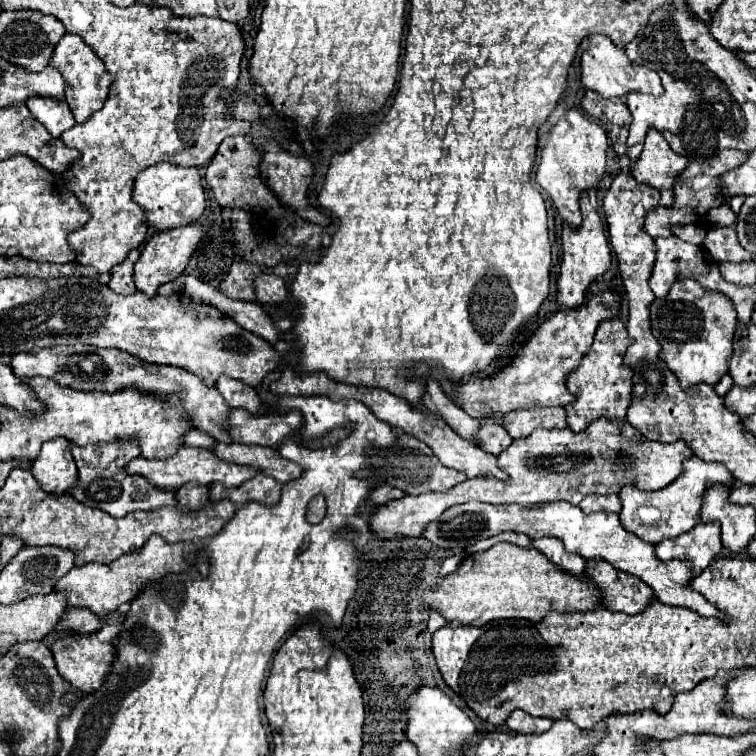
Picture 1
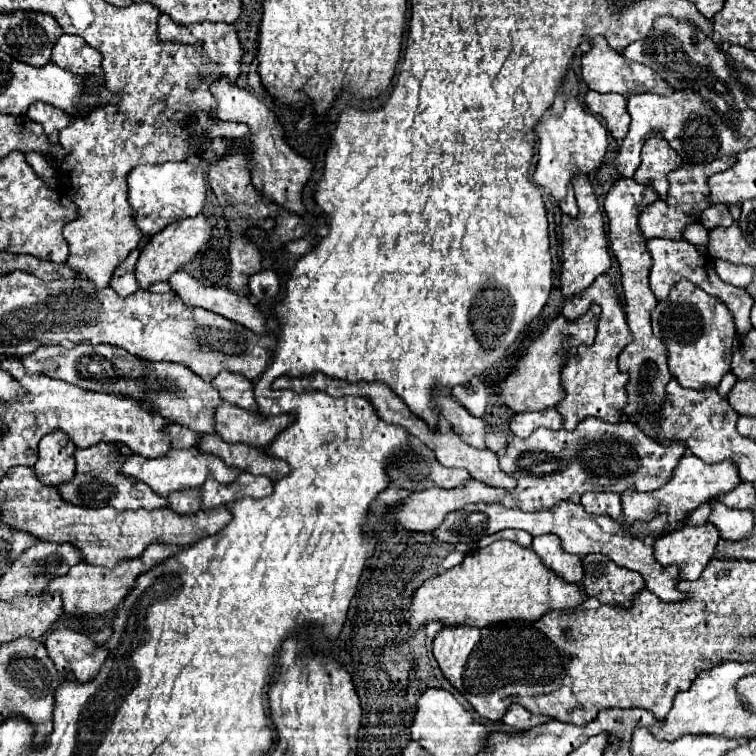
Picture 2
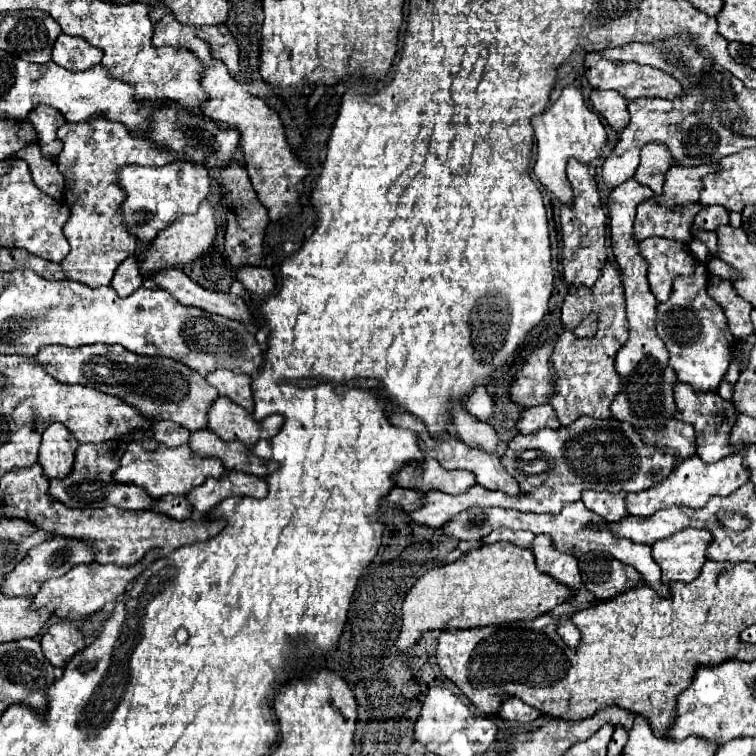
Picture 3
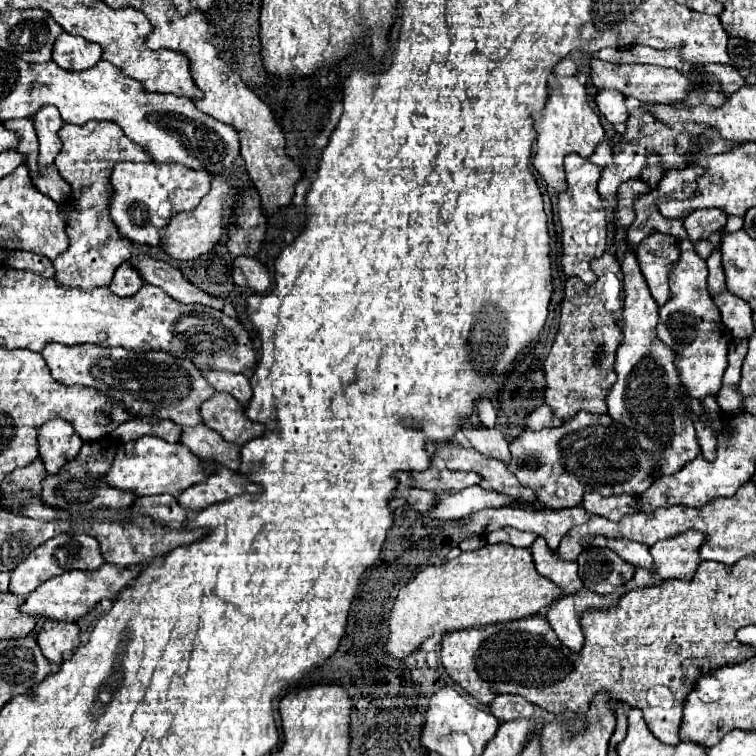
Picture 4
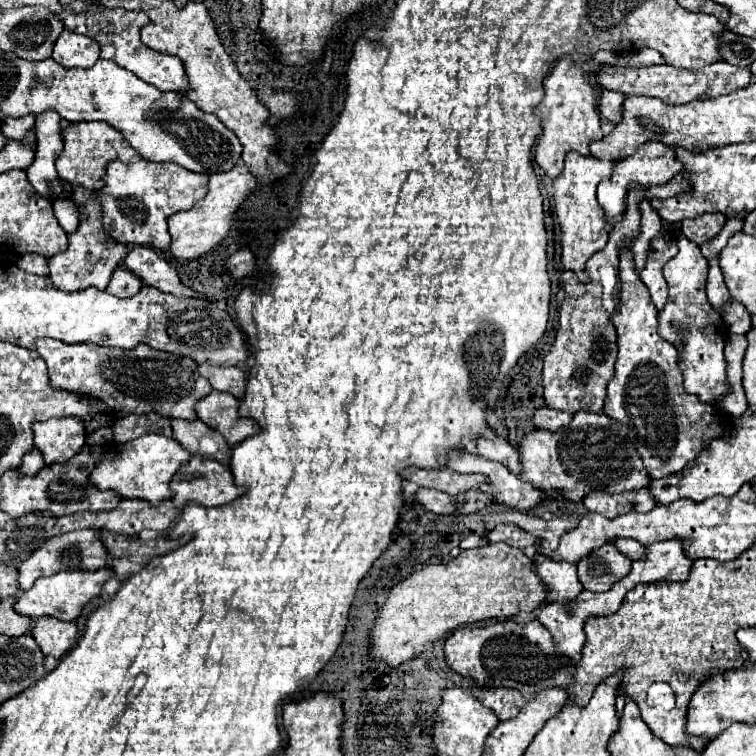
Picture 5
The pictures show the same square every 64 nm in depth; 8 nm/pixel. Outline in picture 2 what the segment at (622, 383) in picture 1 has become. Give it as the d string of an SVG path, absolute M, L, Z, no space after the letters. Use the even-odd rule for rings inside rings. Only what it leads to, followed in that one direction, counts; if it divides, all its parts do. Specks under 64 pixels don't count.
M608 274L598 276L598 280L590 288L586 288L580 296L574 294L572 298L568 298L564 302L562 314L566 316L566 320L578 320L582 314L588 312L592 304L598 304L602 308L602 320L598 326L596 342L592 346L580 344L576 352L568 352L568 356L564 356L564 364L560 372L564 398L556 406L556 410L562 414L566 430L576 428L576 424L588 416L594 416L606 422L620 422L622 420L620 410L626 404L628 374L618 372L618 354L624 350L626 344L630 344L632 338L630 338L630 328L626 324L622 304L618 300L614 280Z

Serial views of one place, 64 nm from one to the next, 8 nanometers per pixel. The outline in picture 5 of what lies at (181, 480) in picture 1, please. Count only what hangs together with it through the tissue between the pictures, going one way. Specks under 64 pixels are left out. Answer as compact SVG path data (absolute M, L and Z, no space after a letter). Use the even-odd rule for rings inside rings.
M144 434L128 444L114 448L114 454L108 452L90 472L90 482L98 490L114 490L124 498L138 498L158 506L162 500L172 498L170 480L178 472L180 464L188 462L190 452L184 450L174 438L162 434Z

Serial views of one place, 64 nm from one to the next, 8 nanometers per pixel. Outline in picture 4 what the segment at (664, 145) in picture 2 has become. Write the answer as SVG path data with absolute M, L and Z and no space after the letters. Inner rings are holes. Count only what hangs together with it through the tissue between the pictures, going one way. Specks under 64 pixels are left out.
M656 156L648 158L648 168L644 168L644 176L642 180L648 182L650 188L656 188L656 184L660 182L662 172L660 172L660 160L656 160Z

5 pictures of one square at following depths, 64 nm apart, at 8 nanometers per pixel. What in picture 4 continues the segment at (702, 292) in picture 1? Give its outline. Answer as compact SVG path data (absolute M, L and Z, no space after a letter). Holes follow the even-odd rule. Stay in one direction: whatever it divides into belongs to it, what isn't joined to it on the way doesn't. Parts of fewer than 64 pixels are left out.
M680 240L680 258L678 262L670 268L668 280L670 280L670 298L664 306L660 306L660 322L658 322L658 336L666 346L672 346L676 352L676 368L680 372L680 380L682 386L686 388L686 392L692 398L704 400L706 396L716 396L722 388L722 374L726 370L726 352L728 352L728 344L730 344L730 334L728 328L724 326L722 318L720 318L720 310L714 304L714 300L710 298L708 290L706 290L706 276L708 276L708 268L706 268L706 260L702 260L696 250L694 244L690 240Z

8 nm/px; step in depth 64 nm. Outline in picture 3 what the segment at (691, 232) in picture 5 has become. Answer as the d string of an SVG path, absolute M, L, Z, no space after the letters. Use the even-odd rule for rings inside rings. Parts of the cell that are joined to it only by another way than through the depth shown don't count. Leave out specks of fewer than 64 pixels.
M704 206L692 222L692 232L694 230L716 230L722 224L728 224L728 210L724 206Z

